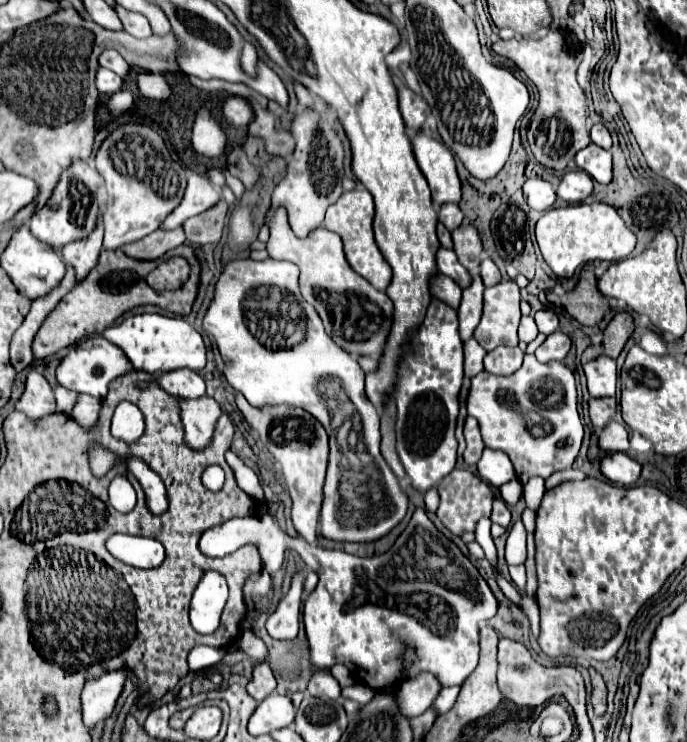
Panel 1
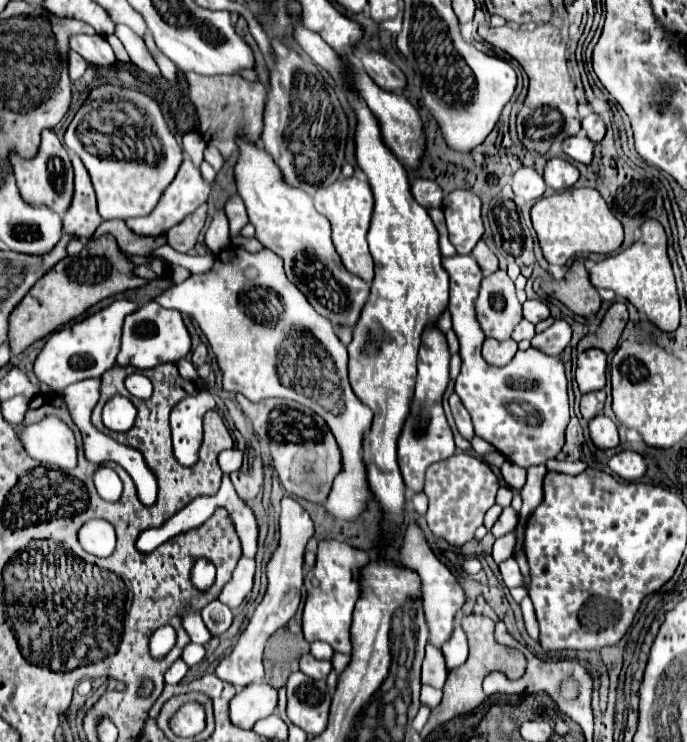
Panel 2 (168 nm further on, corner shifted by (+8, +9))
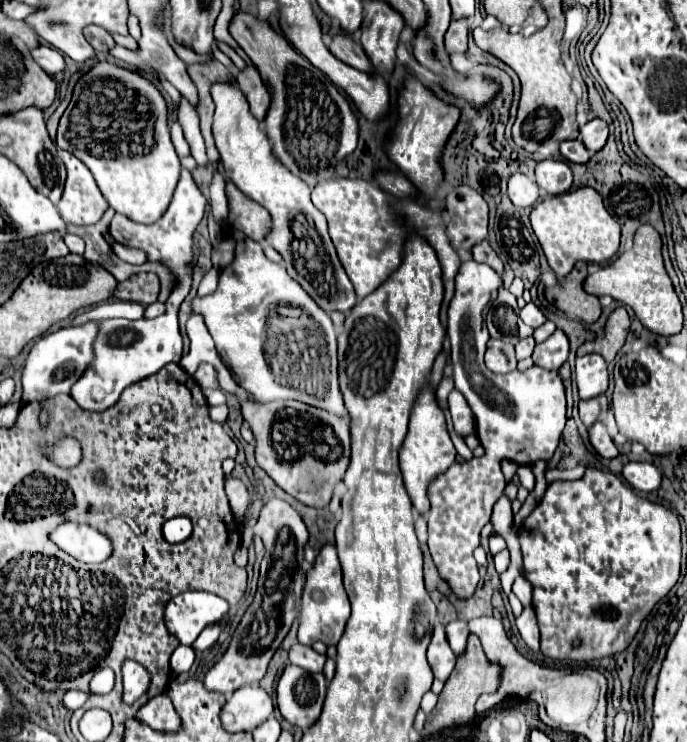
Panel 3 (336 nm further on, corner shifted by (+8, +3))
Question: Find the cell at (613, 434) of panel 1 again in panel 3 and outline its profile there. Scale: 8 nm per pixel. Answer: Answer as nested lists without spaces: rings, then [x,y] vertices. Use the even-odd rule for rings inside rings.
[[[596,422],[590,430],[590,444],[594,446],[594,450],[602,456],[602,458],[616,458],[618,456],[618,448],[614,446],[610,434],[608,434],[608,428],[602,424],[602,422]]]

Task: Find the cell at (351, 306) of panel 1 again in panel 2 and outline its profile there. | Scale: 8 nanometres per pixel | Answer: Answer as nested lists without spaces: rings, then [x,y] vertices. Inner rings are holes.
[[[238,136],[236,144],[240,156],[234,166],[234,180],[246,204],[250,224],[256,228],[256,238],[284,260],[286,276],[298,286],[318,314],[326,316],[334,326],[354,326],[368,298],[368,284],[344,268],[330,240],[330,222],[316,212],[310,194],[284,182],[282,170],[274,164],[264,146],[244,136]]]

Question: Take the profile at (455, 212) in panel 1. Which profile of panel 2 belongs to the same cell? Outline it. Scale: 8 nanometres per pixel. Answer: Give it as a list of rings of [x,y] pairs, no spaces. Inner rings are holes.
[[[416,178],[410,182],[410,192],[414,196],[414,200],[424,206],[426,210],[430,208],[440,208],[442,206],[442,188],[434,182],[434,180],[428,180],[428,178]]]

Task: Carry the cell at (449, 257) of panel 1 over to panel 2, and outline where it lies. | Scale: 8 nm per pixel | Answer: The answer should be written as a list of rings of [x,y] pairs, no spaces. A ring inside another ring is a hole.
[[[454,256],[442,260],[444,270],[450,276],[450,316],[452,330],[460,342],[462,370],[456,378],[456,392],[472,416],[476,436],[492,444],[508,462],[522,468],[536,464],[546,464],[546,460],[556,458],[564,446],[564,430],[570,422],[568,392],[564,364],[556,356],[546,356],[534,348],[514,356],[514,364],[504,368],[490,366],[484,362],[480,350],[484,342],[484,332],[480,330],[474,300],[480,292],[482,268],[472,256]]]

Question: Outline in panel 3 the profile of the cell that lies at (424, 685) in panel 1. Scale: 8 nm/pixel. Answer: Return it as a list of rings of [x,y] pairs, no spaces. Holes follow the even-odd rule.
[[[436,626],[434,634],[432,634],[432,642],[428,646],[428,664],[430,664],[432,672],[434,672],[434,676],[440,682],[446,682],[452,668],[454,668],[454,662],[456,662],[456,656],[448,646],[444,628]]]

